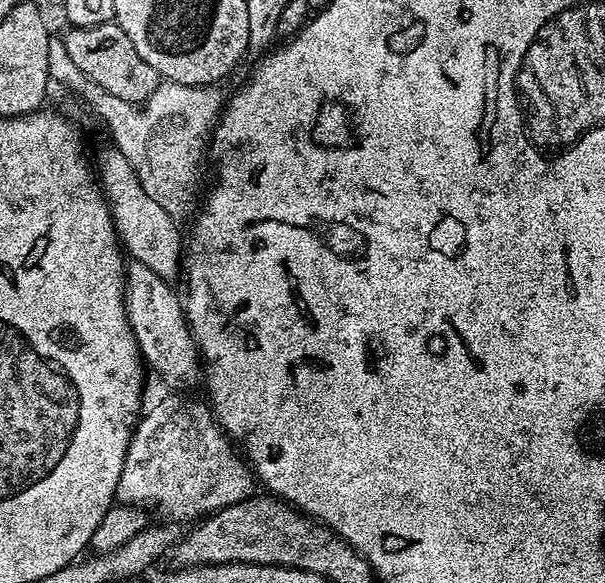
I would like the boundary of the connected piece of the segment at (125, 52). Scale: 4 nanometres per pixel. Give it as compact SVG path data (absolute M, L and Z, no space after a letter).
M115 24L90 28L73 28L63 35L68 55L84 75L100 84L104 90L124 101L142 102L149 98L160 83L152 66L135 49L126 32Z

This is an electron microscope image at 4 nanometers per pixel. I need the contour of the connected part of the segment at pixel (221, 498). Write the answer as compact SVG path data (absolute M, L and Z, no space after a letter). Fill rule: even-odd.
M168 394L165 400L158 401L149 412L147 409L139 417L132 441L126 450L126 462L122 466L122 478L116 491L119 503L156 508L160 515L157 517L168 522L197 521L226 506L247 500L258 488L253 469L238 455L228 433L212 415L211 407L207 403L199 404L198 401L187 398L184 394Z

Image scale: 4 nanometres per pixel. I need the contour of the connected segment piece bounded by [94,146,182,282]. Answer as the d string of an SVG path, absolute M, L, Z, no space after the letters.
M115 146L102 149L96 160L94 156L94 172L100 189L104 192L104 200L108 203L123 251L131 259L154 270L160 278L175 281L175 276L177 279L182 272L182 232L180 236L180 228L176 225L179 224L177 217L167 213L146 194L133 167Z

